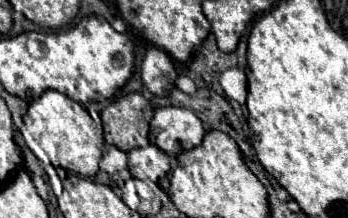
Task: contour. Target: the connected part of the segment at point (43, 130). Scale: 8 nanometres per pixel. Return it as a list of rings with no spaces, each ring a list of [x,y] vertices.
[[[48,90],[30,104],[26,124],[38,136],[42,150],[50,156],[50,162],[61,180],[65,179],[70,171],[86,178],[94,178],[94,174],[98,172],[98,162],[102,158],[104,138],[86,108],[82,108],[78,102],[70,100],[62,92]]]

